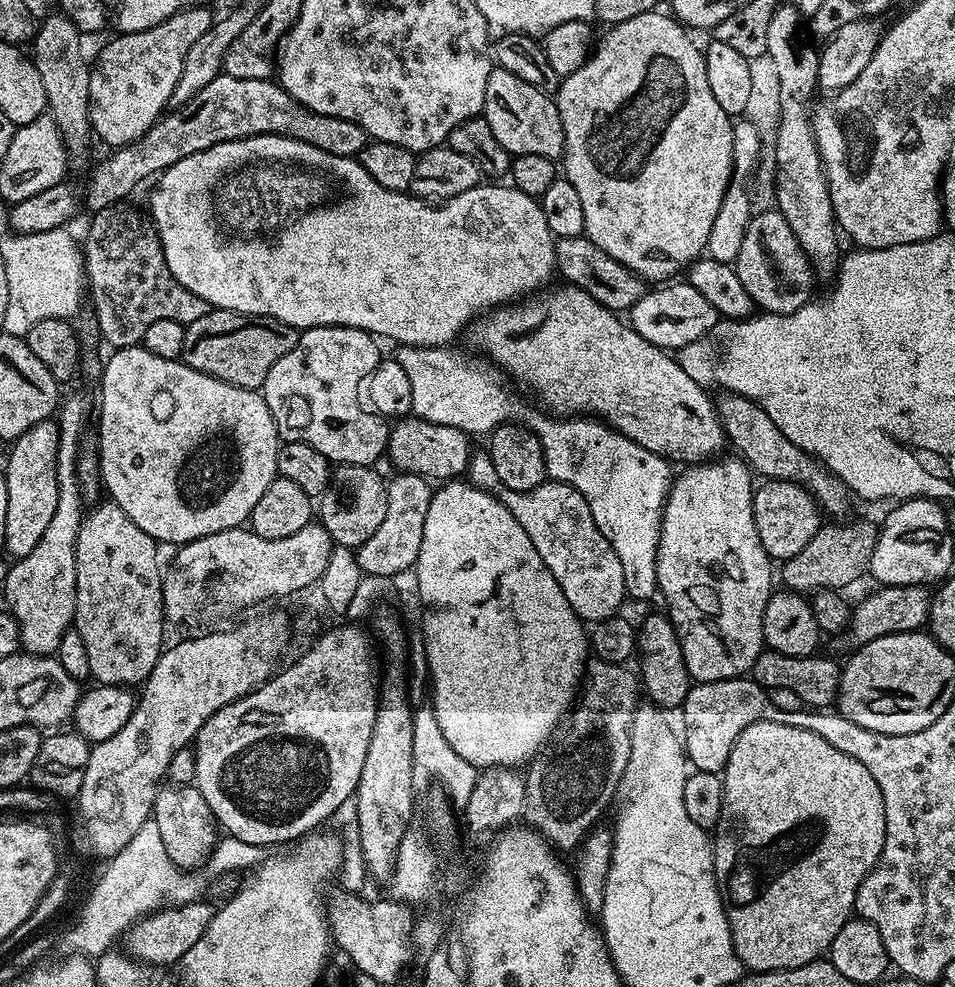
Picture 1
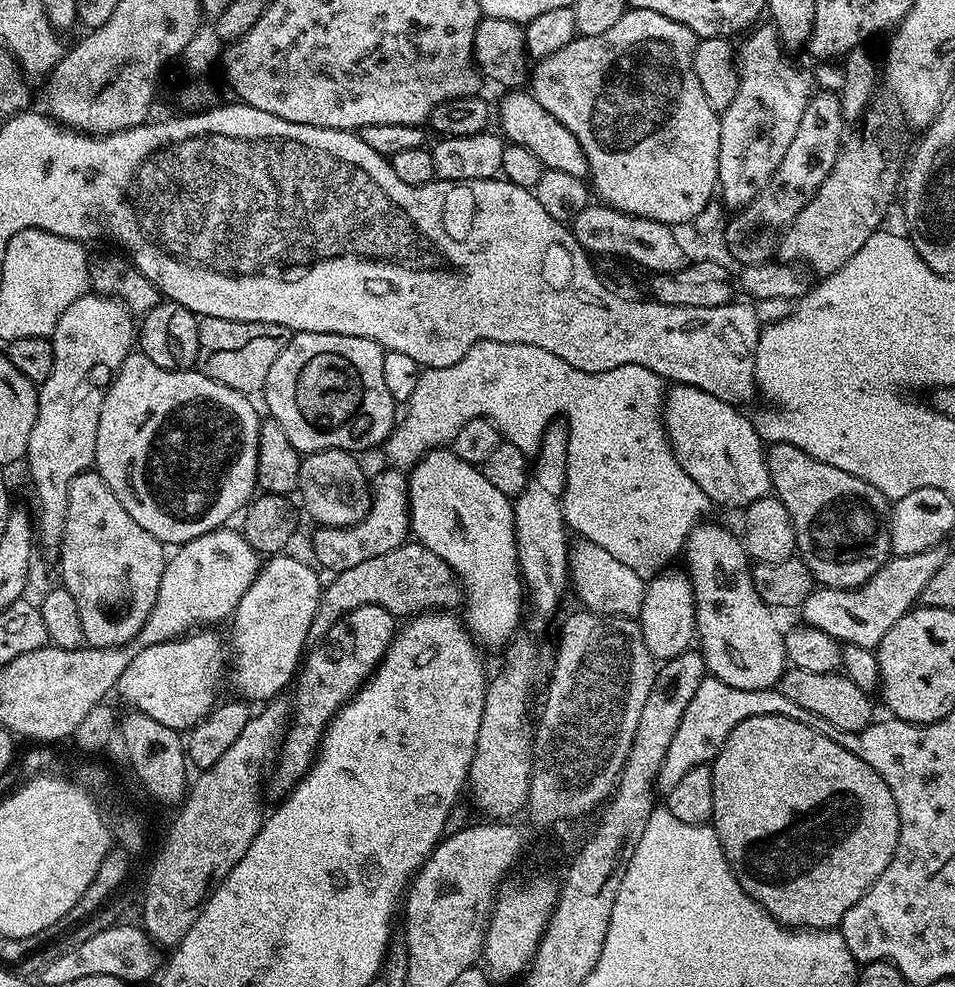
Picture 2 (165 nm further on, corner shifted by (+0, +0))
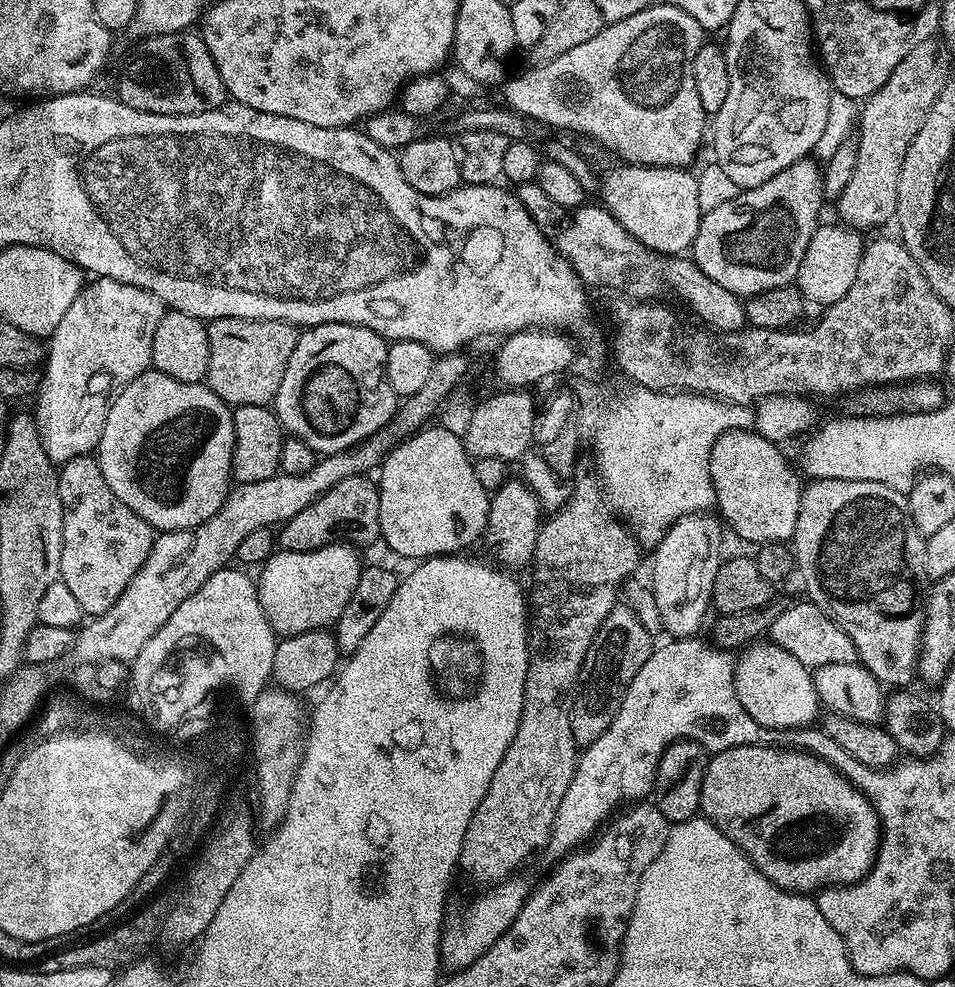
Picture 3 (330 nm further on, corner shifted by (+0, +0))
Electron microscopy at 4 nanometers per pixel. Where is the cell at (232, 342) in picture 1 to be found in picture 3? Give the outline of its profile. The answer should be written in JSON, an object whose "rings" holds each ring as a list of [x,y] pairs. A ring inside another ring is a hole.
{"rings":[[[227,316],[211,321],[207,329],[210,362],[206,383],[212,392],[218,394],[218,398],[222,398],[229,406],[271,405],[278,394],[278,386],[282,386],[282,374],[286,374],[286,362],[290,362],[290,354],[294,354],[294,346],[300,337],[297,325],[287,324],[285,320],[251,320]]]}

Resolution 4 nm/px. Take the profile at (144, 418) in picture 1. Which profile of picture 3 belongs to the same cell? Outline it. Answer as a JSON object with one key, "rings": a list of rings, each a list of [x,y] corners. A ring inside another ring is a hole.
{"rings":[[[155,370],[143,372],[138,378],[134,378],[128,384],[123,385],[111,397],[108,405],[106,426],[102,426],[102,438],[94,453],[96,459],[100,461],[102,478],[106,478],[106,486],[110,486],[110,490],[114,490],[114,494],[118,494],[118,498],[122,502],[126,502],[126,506],[130,506],[130,510],[134,510],[134,514],[138,514],[138,518],[142,518],[142,522],[149,524],[157,533],[186,530],[206,522],[206,518],[218,514],[218,510],[226,502],[228,493],[234,484],[232,479],[232,451],[234,450],[232,414],[233,409],[225,404],[222,398],[218,398],[218,394],[214,394],[207,383],[178,382],[174,378]]]}

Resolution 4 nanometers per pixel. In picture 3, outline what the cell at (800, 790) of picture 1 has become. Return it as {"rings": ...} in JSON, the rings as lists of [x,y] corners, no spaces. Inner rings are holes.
{"rings":[[[747,744],[715,753],[709,759],[706,774],[702,778],[700,812],[704,819],[718,826],[718,830],[722,830],[722,834],[726,834],[726,838],[730,838],[734,846],[741,848],[752,859],[756,869],[766,874],[766,878],[770,878],[770,882],[774,882],[779,888],[785,888],[788,892],[812,894],[821,888],[843,886],[861,880],[872,868],[872,863],[876,861],[880,849],[880,819],[874,806],[834,765],[827,764],[822,758],[811,756],[808,752],[797,752],[795,748],[789,746],[780,747],[771,744]]]}

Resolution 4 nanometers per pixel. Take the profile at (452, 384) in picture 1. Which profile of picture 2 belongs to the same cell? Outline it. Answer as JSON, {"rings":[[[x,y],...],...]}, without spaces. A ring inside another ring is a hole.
{"rings":[[[480,340],[474,346],[470,346],[470,350],[466,350],[464,357],[458,362],[454,362],[454,366],[424,368],[421,371],[418,378],[418,386],[414,389],[412,397],[406,402],[408,417],[405,418],[404,422],[402,420],[395,425],[391,436],[384,441],[382,451],[388,455],[387,463],[391,467],[411,470],[427,452],[432,451],[437,446],[444,446],[455,440],[458,430],[462,430],[462,426],[466,426],[466,422],[470,422],[474,418],[484,418],[502,433],[503,439],[507,443],[518,446],[518,450],[522,450],[529,458],[532,458],[539,452],[540,441],[544,439],[549,431],[550,425],[548,423],[555,416],[568,416],[568,425],[566,425],[568,433],[568,465],[564,468],[564,495],[562,497],[567,527],[573,533],[578,532],[576,534],[579,537],[602,546],[602,550],[607,550],[614,558],[618,558],[618,562],[622,562],[622,566],[630,566],[630,570],[634,570],[634,574],[651,578],[659,576],[661,572],[671,565],[668,563],[675,556],[677,559],[683,553],[684,544],[688,541],[688,535],[691,534],[692,529],[697,524],[705,519],[704,511],[710,508],[710,501],[698,486],[698,482],[694,482],[694,478],[690,478],[690,474],[686,474],[686,470],[682,470],[678,458],[672,452],[672,444],[668,440],[668,433],[664,431],[664,421],[662,419],[665,395],[666,382],[663,378],[658,374],[654,374],[654,370],[646,370],[642,366],[627,364],[626,366],[618,366],[609,372],[587,372],[570,366],[570,362],[562,362],[562,358],[558,358],[558,354],[550,354],[550,350],[542,350],[542,346]]]}

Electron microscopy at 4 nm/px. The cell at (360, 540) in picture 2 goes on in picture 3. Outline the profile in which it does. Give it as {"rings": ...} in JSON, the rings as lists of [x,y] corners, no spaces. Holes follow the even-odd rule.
{"rings":[[[367,475],[354,478],[342,478],[326,494],[322,494],[306,510],[294,514],[279,529],[278,544],[285,552],[309,552],[327,544],[338,544],[344,541],[353,545],[377,543],[380,540],[380,519],[378,502],[380,490],[375,479]]]}

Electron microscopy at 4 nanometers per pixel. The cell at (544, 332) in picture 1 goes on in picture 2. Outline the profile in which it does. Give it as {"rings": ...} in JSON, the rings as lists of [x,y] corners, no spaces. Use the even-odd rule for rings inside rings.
{"rings":[[[672,384],[662,409],[664,431],[682,470],[698,482],[713,505],[729,504],[737,510],[769,495],[772,488],[765,441],[756,432],[755,423],[740,412],[737,405],[722,402],[689,384]]]}

